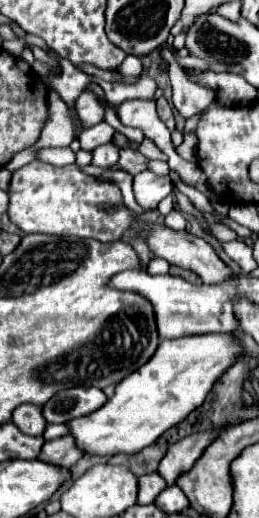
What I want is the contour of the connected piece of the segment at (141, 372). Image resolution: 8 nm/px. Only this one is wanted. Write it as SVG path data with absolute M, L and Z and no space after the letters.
M225 333L187 335L161 341L151 361L117 383L115 395L101 409L65 423L69 435L75 439L77 449L85 455L111 457L117 453L137 453L199 407L215 379L235 361L239 353L237 341Z

